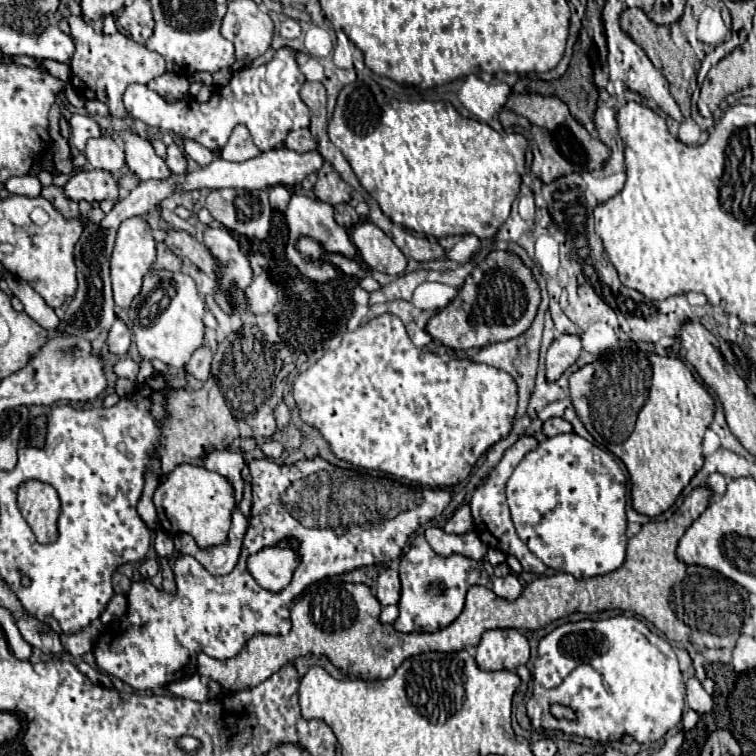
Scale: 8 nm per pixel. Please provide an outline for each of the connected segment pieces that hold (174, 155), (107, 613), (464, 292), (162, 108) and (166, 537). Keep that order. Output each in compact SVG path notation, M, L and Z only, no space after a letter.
M171 143L171 145L167 147L167 159L165 159L165 163L167 163L167 167L169 167L173 173L185 173L185 171L187 171L185 155L183 155L183 151L181 151L175 143Z
M113 595L111 601L107 603L105 611L101 613L101 621L103 621L103 623L109 623L109 621L119 619L119 617L125 613L125 603L127 603L125 595Z
M491 251L487 255L487 259L477 265L477 269L465 279L463 287L459 289L459 295L439 313L435 313L429 323L427 323L427 333L441 341L445 347L455 349L455 351L467 351L473 347L485 347L487 343L497 343L497 341L509 341L515 339L517 335L521 335L535 319L537 309L541 303L541 291L537 285L537 279L533 277L531 269L513 253L509 251Z
M281 47L275 51L275 57L269 63L251 69L245 67L233 73L231 81L215 91L207 103L197 103L195 99L167 103L147 85L129 85L123 95L123 103L133 119L145 121L161 131L177 133L181 139L193 139L211 151L221 151L227 145L237 123L247 125L259 151L271 151L291 129L309 125L307 105L299 97L303 83L305 75L297 65L297 51L291 47Z
M157 531L157 537L155 537L155 551L157 551L157 555L161 555L161 557L171 557L171 555L175 553L173 539L171 539L169 533Z

